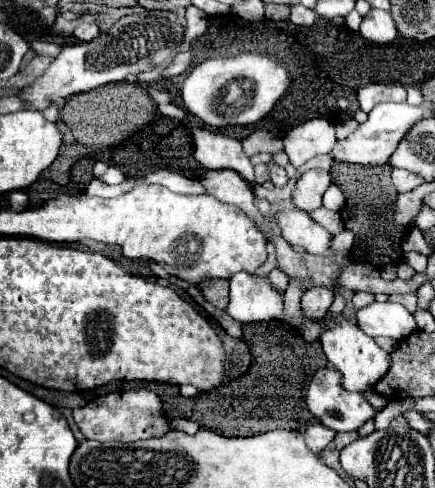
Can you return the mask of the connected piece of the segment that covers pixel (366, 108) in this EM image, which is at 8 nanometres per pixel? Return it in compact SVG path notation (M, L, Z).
M367 84L357 92L357 100L363 112L371 112L379 102L403 102L405 96L407 94L401 84Z

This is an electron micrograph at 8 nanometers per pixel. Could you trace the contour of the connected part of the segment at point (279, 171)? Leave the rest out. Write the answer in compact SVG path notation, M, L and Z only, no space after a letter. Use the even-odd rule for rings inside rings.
M269 164L271 166L271 182L275 184L275 186L285 186L287 182L289 182L289 178L287 178L287 174L285 174L285 170L281 168L281 166L277 166L277 164Z

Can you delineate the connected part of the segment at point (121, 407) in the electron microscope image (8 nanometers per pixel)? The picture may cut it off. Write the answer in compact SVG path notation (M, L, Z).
M125 390L125 392L111 392L99 398L93 398L87 406L75 408L73 410L75 424L83 432L87 440L97 440L97 442L135 442L135 440L145 440L145 438L157 438L163 434L173 432L173 426L169 424L165 410L163 410L163 400L151 392L151 390Z

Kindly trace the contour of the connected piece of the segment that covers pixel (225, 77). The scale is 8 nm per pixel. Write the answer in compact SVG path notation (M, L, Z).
M241 52L235 56L209 58L189 72L183 80L181 94L187 112L197 116L201 122L213 128L223 126L249 126L265 118L277 100L291 86L291 76L287 66L271 58L269 54L259 52Z

